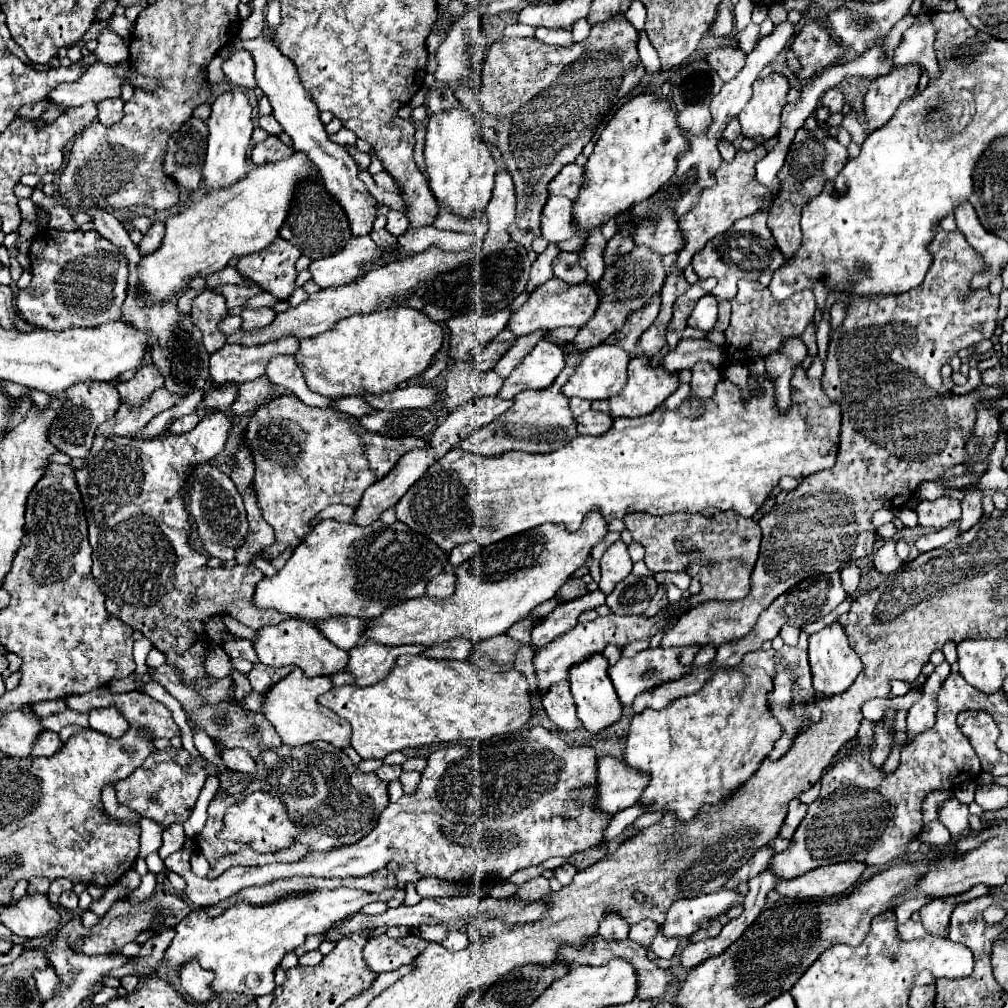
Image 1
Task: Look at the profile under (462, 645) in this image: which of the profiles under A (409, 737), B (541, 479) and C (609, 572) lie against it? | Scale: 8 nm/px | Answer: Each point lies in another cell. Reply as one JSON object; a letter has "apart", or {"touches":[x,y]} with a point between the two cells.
{"A":{"touches":[443,658]},"B":"apart","C":"apart"}

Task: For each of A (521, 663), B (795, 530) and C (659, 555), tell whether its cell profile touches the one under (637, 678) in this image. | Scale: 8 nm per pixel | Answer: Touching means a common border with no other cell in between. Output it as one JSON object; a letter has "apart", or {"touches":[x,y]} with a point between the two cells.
{"A":"apart","B":{"touches":[670,646]},"C":"apart"}

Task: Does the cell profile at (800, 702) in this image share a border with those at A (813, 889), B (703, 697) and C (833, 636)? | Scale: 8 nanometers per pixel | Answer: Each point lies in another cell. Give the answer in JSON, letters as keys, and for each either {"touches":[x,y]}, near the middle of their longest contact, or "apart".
{"A":"apart","B":{"touches":[773,717]},"C":{"touches":[809,665]}}

